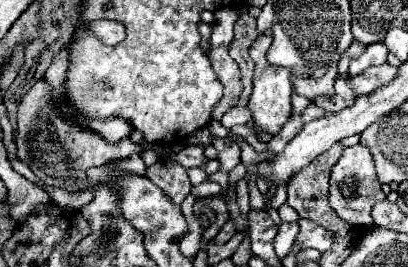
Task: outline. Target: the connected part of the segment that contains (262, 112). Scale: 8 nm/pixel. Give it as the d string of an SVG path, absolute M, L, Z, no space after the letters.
M261 35L253 41L253 45L249 47L249 55L255 63L255 73L253 73L253 93L251 93L251 99L247 103L251 115L253 115L253 121L257 127L261 127L263 131L275 135L281 131L281 127L287 123L289 115L291 115L291 91L293 91L293 85L291 85L291 71L285 69L285 67L275 67L275 65L269 65L267 59L265 59L265 53L271 45L271 37L269 35Z

